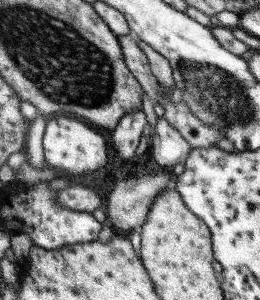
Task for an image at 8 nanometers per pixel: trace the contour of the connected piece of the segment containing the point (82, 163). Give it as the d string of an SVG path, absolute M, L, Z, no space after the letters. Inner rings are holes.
M51 117L51 121L47 121L45 133L43 133L43 159L45 159L47 167L53 171L81 175L81 173L103 167L109 159L109 149L103 141L103 135L99 135L99 131L95 127L91 127L83 121Z

